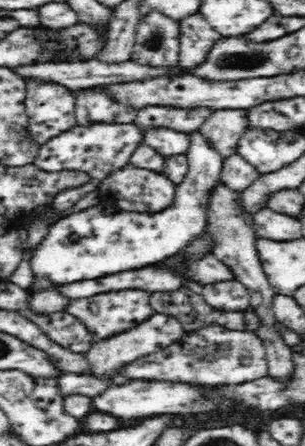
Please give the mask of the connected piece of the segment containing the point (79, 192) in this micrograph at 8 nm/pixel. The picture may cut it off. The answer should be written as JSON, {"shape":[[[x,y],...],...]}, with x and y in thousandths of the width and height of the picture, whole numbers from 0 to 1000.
{"shape":[[[292,276],[292,280],[246,280],[226,294],[131,323],[125,348],[108,357],[108,370],[125,379],[154,388],[266,383],[292,392],[292,406],[279,413],[187,433],[164,464],[190,475],[239,464],[285,433],[321,424],[321,415],[344,397],[426,368],[430,348],[466,318],[469,298],[439,276]]]}

